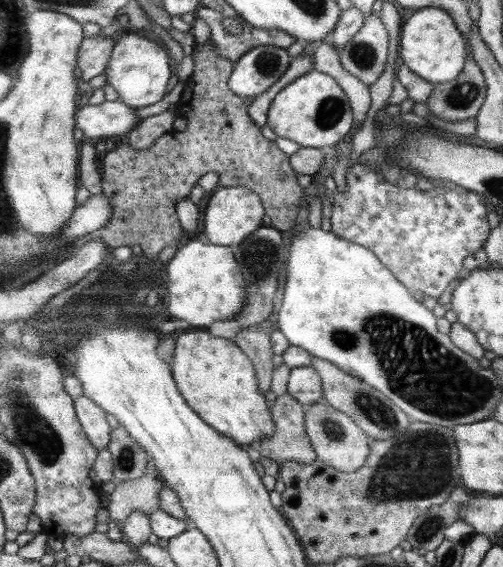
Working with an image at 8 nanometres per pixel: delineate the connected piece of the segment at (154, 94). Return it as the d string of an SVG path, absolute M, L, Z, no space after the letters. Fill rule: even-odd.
M128 31L122 33L114 44L103 74L107 74L107 83L118 92L119 100L133 108L143 108L159 102L165 96L167 82L172 76L167 51L155 41Z

